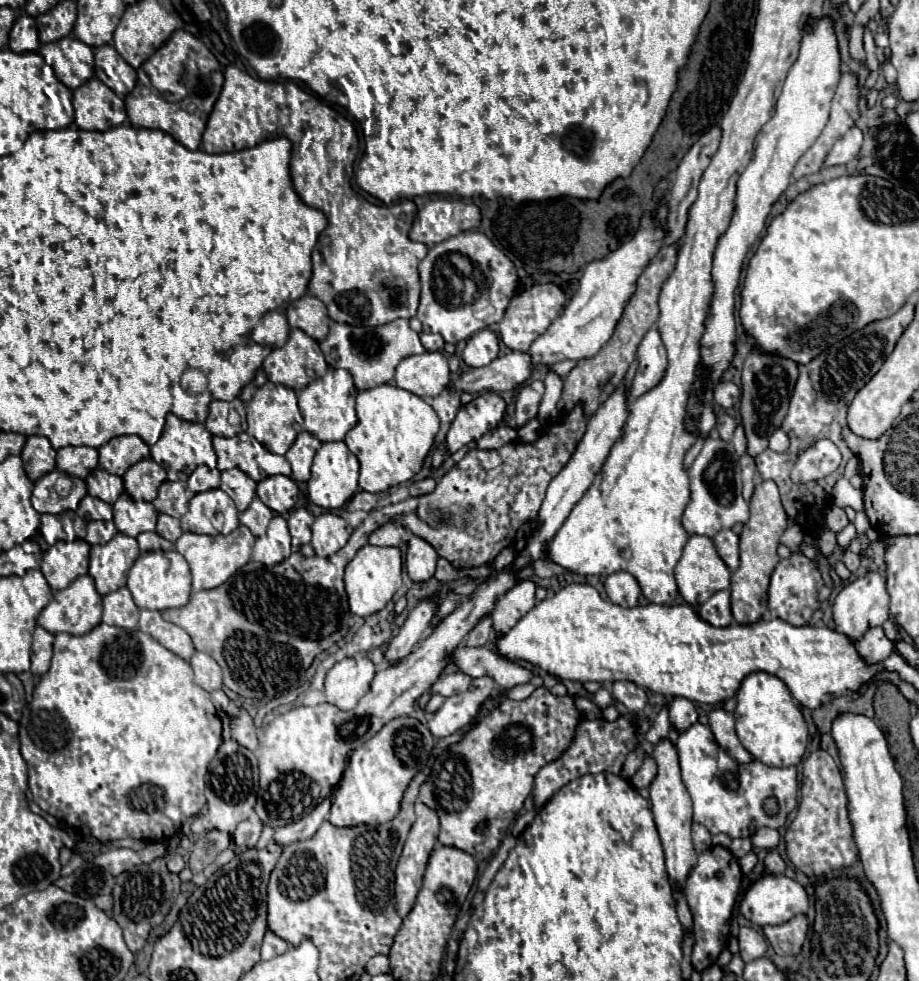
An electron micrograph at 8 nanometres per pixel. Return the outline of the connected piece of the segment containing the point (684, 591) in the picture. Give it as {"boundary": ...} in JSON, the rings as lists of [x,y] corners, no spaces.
{"boundary":[[[690,536],[684,554],[676,564],[676,582],[678,582],[678,592],[680,596],[694,608],[702,606],[714,592],[730,588],[730,570],[724,564],[724,560],[718,556],[714,544],[706,536]]]}

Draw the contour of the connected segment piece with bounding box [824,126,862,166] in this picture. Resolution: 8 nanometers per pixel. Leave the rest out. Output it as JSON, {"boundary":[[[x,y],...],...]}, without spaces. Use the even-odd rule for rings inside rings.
{"boundary":[[[852,126],[842,138],[836,140],[836,144],[832,146],[832,150],[828,152],[824,166],[838,166],[838,164],[848,164],[850,160],[856,158],[858,150],[862,146],[862,132]]]}

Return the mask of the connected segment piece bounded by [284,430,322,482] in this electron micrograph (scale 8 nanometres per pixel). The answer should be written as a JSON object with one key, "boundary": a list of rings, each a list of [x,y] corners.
{"boundary":[[[302,430],[296,436],[296,442],[284,454],[286,460],[292,466],[292,478],[296,482],[310,480],[310,464],[312,464],[312,458],[314,458],[314,454],[316,454],[316,450],[320,446],[322,446],[322,442],[316,436],[312,436],[310,432],[306,432],[306,430]]]}

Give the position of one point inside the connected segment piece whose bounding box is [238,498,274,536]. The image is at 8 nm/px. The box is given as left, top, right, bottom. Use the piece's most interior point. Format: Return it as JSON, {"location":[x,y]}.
{"location":[256,517]}

